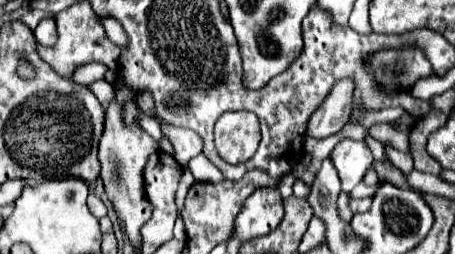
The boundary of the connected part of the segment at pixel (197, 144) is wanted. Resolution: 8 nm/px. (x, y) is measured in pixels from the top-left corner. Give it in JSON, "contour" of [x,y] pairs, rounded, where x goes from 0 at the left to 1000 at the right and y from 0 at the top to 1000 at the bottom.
{"contour":[[[354,488],[354,512],[358,528],[376,551],[380,583],[385,583],[385,630],[398,646],[398,654],[411,654],[411,638],[442,606],[442,543],[429,528],[429,520],[415,520],[407,504],[376,504],[371,488]]]}

